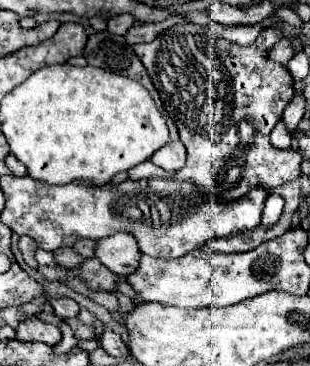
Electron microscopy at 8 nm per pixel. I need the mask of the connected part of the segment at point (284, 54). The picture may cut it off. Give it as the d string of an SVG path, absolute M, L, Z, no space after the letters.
M280 40L280 42L270 50L270 58L276 60L276 62L280 62L280 64L284 64L284 66L286 66L286 62L288 62L292 56L294 56L294 48L288 40Z

